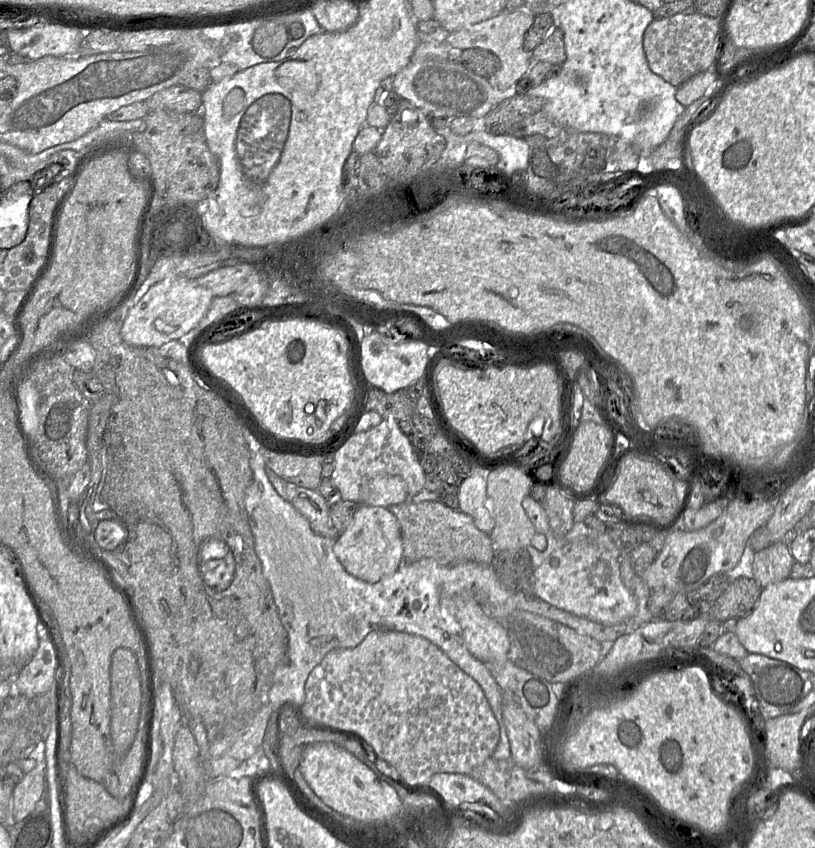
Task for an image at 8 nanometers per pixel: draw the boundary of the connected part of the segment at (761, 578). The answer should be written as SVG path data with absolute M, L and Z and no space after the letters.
M785 541L775 542L753 555L752 575L762 587L790 577L795 560Z

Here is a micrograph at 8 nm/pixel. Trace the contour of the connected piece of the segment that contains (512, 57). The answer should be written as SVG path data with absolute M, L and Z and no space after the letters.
M528 9L502 11L492 18L451 32L446 42L456 50L481 48L494 53L500 60L500 68L488 78L488 81L495 89L510 93L531 65L531 52L524 48L524 37L534 17L535 15Z

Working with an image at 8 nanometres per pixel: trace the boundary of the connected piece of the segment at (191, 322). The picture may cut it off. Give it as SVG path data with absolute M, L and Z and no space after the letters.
M165 277L151 286L129 310L121 328L122 339L129 345L144 348L158 348L170 341L179 340L198 326L213 298L212 291L194 279Z

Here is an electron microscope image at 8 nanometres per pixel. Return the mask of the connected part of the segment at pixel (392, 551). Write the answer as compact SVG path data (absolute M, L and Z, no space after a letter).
M360 505L347 529L335 539L334 553L345 570L362 581L376 583L393 575L404 561L397 518L387 507Z

